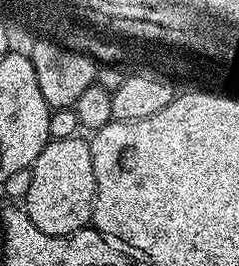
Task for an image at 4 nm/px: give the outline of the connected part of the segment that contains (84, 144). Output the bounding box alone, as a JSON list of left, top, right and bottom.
[25,137,95,235]

